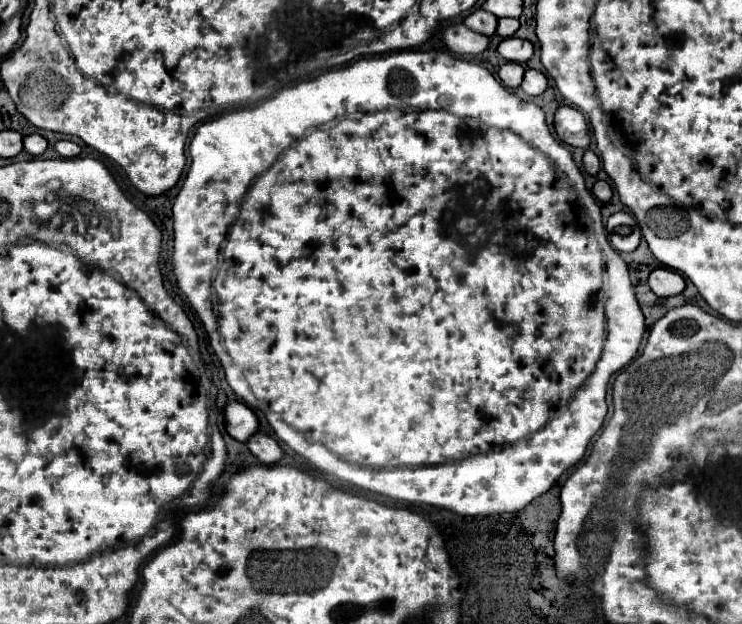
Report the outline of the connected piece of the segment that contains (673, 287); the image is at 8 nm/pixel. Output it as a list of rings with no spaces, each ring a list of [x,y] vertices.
[[[655,269],[647,283],[657,297],[673,297],[685,289],[683,277],[671,269]]]

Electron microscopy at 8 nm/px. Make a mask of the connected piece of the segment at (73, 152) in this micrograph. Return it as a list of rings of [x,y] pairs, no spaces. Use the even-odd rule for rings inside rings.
[[[59,141],[59,143],[55,143],[55,151],[61,155],[61,157],[77,157],[79,153],[81,153],[81,147],[79,145],[75,145],[75,143],[71,143],[71,141]]]

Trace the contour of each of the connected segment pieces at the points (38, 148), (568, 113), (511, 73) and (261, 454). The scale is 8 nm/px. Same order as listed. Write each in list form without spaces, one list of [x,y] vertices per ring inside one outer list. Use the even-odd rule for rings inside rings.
[[[27,135],[23,139],[23,145],[31,155],[43,155],[43,151],[47,149],[47,139],[43,139],[41,135]]]
[[[559,107],[555,113],[555,133],[557,137],[571,145],[571,147],[587,147],[589,145],[589,129],[587,129],[587,121],[583,117],[581,111],[573,109],[573,107]]]
[[[505,63],[505,65],[499,67],[499,77],[501,77],[501,81],[503,81],[507,87],[511,87],[511,89],[515,89],[515,87],[521,85],[523,73],[525,73],[525,69],[523,69],[519,63]]]
[[[255,433],[249,437],[247,441],[247,447],[249,451],[263,463],[263,465],[273,465],[281,459],[283,451],[281,447],[277,445],[277,441],[265,433]]]

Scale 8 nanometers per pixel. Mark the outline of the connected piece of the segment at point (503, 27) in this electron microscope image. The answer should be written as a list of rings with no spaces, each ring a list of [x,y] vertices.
[[[499,19],[497,35],[501,35],[501,37],[513,37],[517,29],[519,29],[519,21],[517,19]]]

